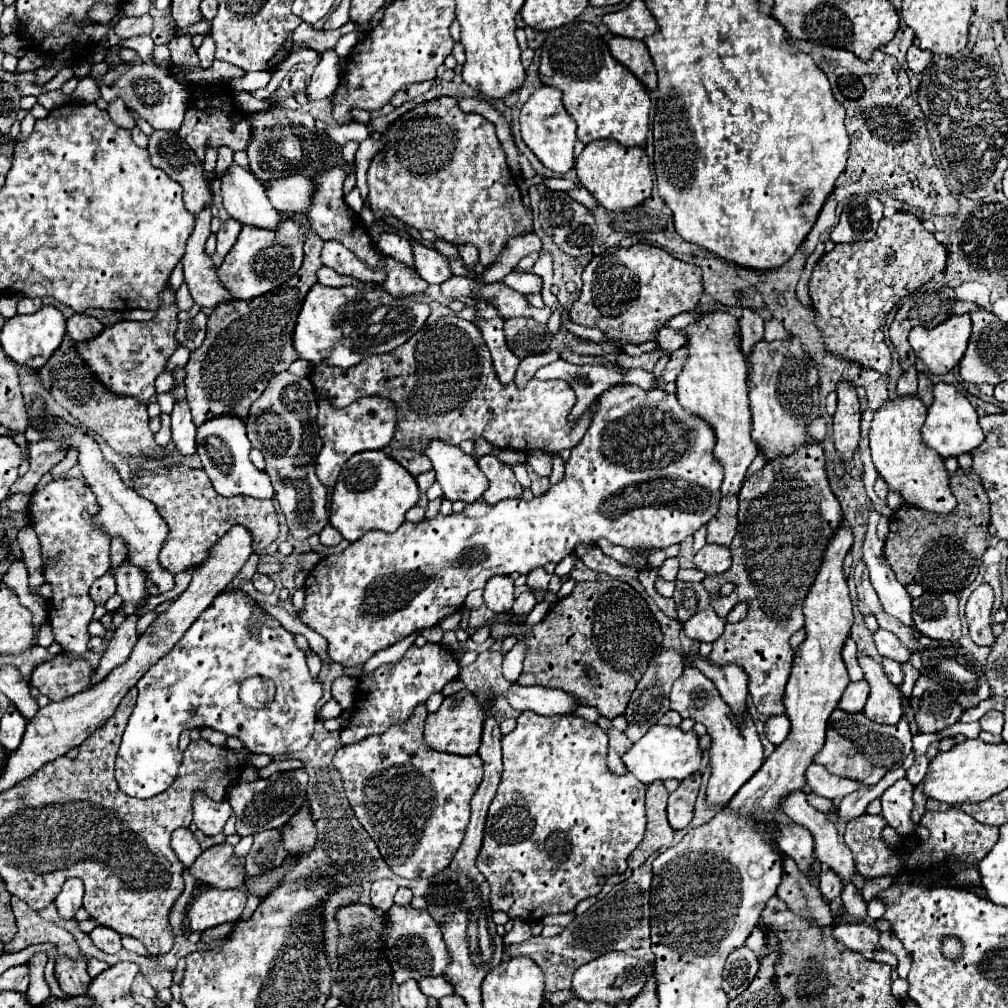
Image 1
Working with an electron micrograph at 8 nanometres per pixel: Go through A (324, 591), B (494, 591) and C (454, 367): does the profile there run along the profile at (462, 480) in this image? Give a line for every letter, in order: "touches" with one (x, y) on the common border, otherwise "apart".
A: touches (474, 502)
B: apart
C: touches (442, 441)

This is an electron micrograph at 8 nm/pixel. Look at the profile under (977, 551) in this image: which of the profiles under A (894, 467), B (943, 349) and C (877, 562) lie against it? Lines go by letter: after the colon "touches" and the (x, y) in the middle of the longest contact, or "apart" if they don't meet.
A: touches (935, 511)
B: apart
C: touches (890, 566)

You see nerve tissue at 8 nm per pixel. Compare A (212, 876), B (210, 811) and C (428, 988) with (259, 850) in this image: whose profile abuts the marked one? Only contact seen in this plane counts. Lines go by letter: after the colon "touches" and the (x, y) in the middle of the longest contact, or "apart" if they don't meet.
A: touches (244, 868)
B: apart
C: apart

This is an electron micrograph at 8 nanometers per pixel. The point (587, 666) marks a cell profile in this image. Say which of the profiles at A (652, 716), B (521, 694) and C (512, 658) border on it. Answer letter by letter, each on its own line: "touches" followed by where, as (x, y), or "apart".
A: touches (638, 681)
B: touches (550, 687)
C: touches (523, 658)

